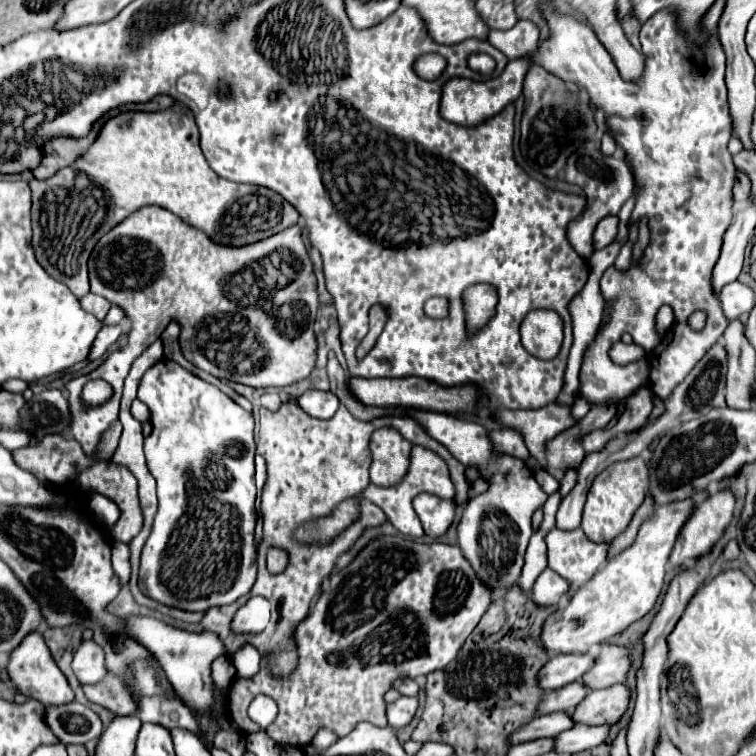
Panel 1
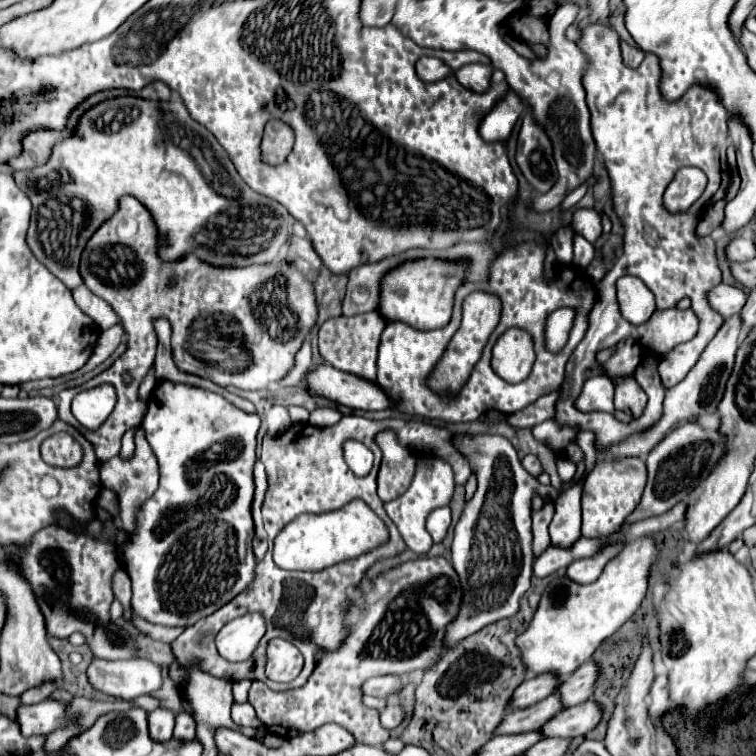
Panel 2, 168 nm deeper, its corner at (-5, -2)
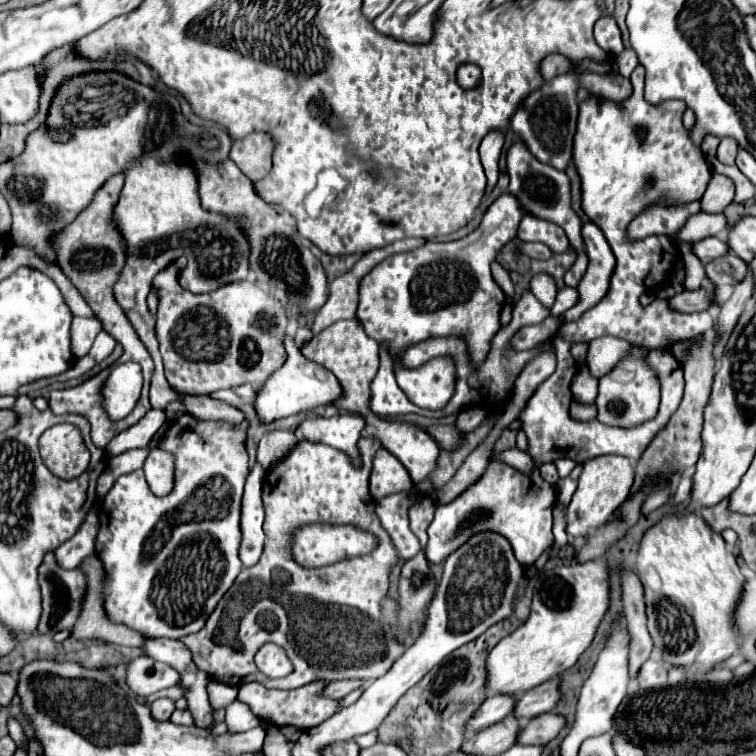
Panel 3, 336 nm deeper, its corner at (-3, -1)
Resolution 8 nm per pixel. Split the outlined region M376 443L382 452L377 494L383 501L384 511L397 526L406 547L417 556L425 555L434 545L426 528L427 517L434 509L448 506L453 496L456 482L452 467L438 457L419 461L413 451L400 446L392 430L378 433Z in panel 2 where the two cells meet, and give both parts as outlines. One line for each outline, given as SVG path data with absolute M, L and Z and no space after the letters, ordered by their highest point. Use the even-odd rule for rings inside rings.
M392 430L378 433L376 443L382 452L377 476L377 494L384 504L400 497L411 486L419 460L413 451L400 446Z
M432 457L430 461L420 460L407 491L400 497L384 503L384 511L397 526L406 547L417 556L425 555L434 545L426 528L427 517L434 509L449 505L455 484L452 467L443 459Z

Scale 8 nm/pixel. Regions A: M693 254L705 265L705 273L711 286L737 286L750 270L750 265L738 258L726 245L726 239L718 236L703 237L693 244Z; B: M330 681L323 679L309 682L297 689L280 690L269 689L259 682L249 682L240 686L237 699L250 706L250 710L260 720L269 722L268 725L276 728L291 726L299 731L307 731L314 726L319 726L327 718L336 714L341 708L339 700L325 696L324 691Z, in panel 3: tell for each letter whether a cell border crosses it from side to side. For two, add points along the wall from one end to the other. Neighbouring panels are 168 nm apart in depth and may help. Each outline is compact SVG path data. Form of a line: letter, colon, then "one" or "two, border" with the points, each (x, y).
A: two, border (729, 251), (712, 259), (705, 266)
B: one

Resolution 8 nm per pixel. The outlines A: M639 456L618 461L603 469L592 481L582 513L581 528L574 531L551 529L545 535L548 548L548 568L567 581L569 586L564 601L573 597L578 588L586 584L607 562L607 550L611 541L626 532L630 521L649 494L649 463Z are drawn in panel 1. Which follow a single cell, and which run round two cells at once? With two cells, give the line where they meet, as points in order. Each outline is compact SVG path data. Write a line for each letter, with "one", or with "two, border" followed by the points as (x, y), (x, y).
A: two, border (581, 527), (588, 539), (593, 542), (608, 544)

